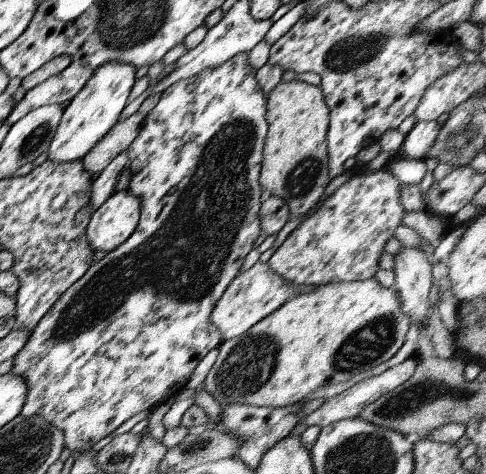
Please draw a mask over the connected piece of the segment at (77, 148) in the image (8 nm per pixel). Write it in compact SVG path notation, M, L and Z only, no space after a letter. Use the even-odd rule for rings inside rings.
M108 61L100 65L82 90L65 105L59 127L48 150L52 162L72 162L85 154L118 122L121 110L130 102L131 90L136 84L134 65L124 61Z

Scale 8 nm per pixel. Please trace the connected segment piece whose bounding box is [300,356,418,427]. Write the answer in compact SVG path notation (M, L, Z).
M416 356L409 357L404 362L388 368L380 375L364 379L347 390L344 390L342 393L329 398L322 406L320 406L320 408L310 415L304 416L300 421L304 421L308 427L312 425L325 427L342 419L358 417L365 406L368 406L368 404L374 402L383 394L389 393L392 389L398 388L403 382L406 382L406 380L414 374L417 364L418 358Z

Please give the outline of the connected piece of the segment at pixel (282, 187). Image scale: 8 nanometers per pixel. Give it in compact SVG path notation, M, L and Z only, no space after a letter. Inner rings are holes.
M297 78L277 82L265 99L269 127L262 151L259 183L265 196L282 197L292 215L303 215L317 203L330 182L327 149L329 106L320 86Z

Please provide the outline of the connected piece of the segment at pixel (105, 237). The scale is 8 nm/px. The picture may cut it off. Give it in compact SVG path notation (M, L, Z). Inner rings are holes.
M124 185L113 192L92 214L87 239L95 252L110 252L135 230L141 215L140 201Z

